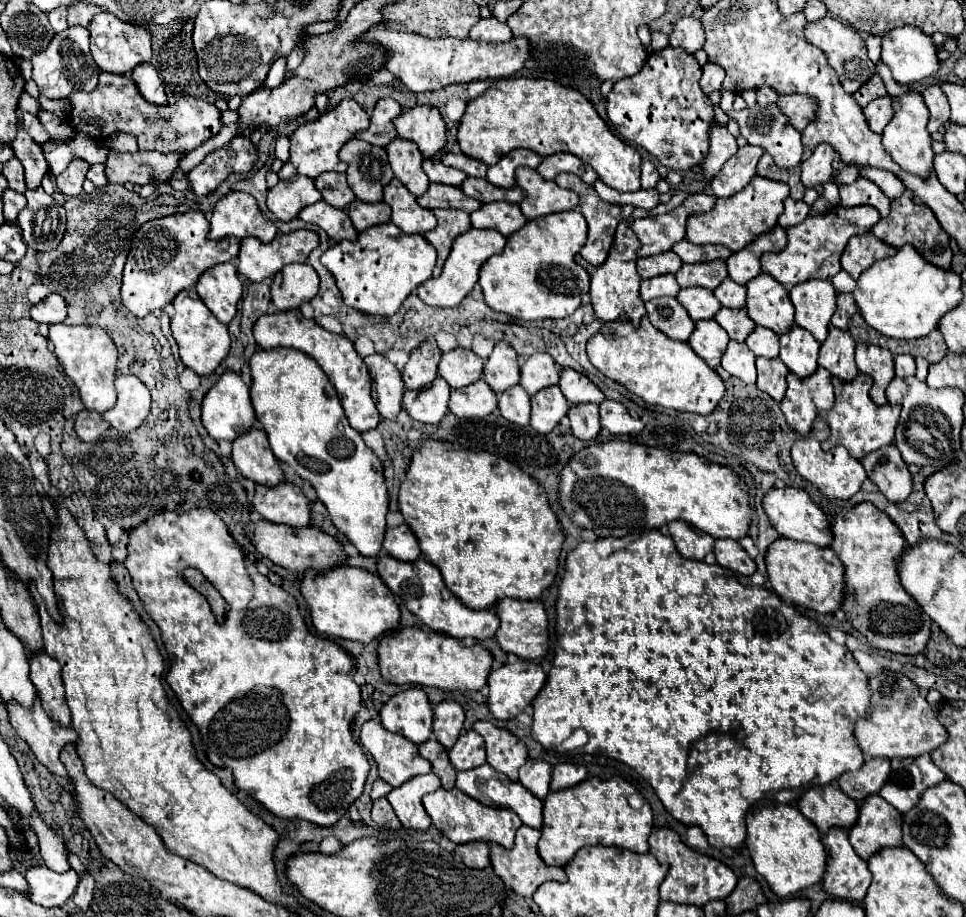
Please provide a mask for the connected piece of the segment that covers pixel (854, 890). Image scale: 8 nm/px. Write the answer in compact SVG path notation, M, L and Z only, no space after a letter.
M830 827L822 835L828 863L822 877L822 887L830 897L844 901L862 901L872 881L868 863L854 851L846 829Z

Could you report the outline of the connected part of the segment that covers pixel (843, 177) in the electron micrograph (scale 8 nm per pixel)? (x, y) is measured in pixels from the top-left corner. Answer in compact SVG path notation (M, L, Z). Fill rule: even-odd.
M846 165L838 171L834 171L834 183L838 183L838 185L850 185L856 179L858 179L858 167L854 167L854 165Z

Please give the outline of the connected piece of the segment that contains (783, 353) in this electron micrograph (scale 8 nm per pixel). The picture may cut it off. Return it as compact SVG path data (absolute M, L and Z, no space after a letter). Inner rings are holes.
M792 325L788 333L782 333L780 335L780 359L800 379L804 379L804 377L808 377L808 375L812 375L816 371L816 367L818 367L818 363L816 363L818 349L820 349L820 343L806 329L802 329L798 325Z

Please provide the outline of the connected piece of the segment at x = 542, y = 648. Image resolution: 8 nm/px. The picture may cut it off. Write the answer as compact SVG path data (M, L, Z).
M504 597L496 603L496 615L500 619L500 627L496 631L496 639L502 651L512 653L520 659L536 659L544 657L548 651L548 619L544 605L540 601L522 601Z

